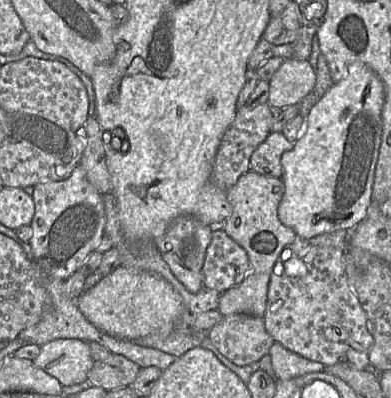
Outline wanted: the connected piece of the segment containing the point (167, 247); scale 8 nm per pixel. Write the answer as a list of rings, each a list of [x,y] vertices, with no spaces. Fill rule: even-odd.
[[[183,215],[170,223],[165,233],[155,239],[155,247],[176,278],[192,293],[204,287],[203,266],[213,228],[191,215]]]

